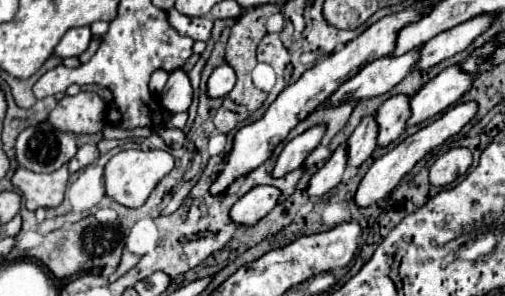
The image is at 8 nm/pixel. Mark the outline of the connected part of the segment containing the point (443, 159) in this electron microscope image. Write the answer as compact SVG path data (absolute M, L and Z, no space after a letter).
M455 147L441 155L429 169L429 181L435 187L445 187L467 173L471 165L471 151L465 147Z

